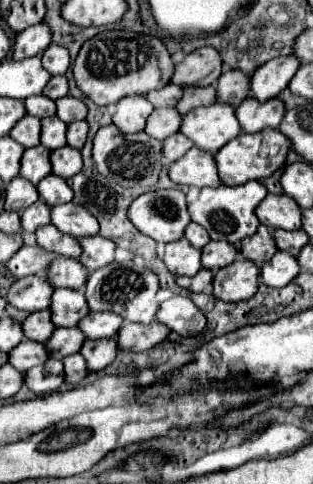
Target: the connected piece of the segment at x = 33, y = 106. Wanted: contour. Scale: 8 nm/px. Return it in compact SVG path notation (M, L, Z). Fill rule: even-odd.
M33 95L33 97L29 97L25 101L25 107L27 107L29 115L35 115L39 119L55 115L55 101L47 99L45 95Z

